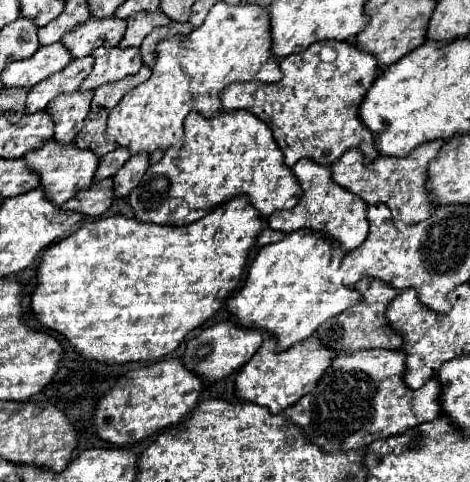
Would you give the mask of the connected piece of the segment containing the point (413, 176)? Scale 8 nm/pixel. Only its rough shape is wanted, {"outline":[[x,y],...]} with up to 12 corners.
{"outline":[[443,139],[369,165],[353,147],[333,179],[393,219],[419,223],[435,209],[427,167]]}

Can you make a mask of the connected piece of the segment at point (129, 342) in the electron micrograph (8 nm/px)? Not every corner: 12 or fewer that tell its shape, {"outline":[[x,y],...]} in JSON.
{"outline":[[267,221],[85,223],[31,309],[77,353],[165,357],[235,293]]}

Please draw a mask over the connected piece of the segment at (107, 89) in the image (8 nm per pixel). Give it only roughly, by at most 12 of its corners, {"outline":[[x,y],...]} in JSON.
{"outline":[[141,65],[139,73],[119,83],[99,87],[93,109],[113,109],[127,91],[147,81],[151,69]]}

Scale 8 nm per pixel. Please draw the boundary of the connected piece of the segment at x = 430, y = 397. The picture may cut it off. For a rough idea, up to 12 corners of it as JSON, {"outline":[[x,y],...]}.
{"outline":[[405,351],[339,355],[285,415],[349,451],[441,415]]}

